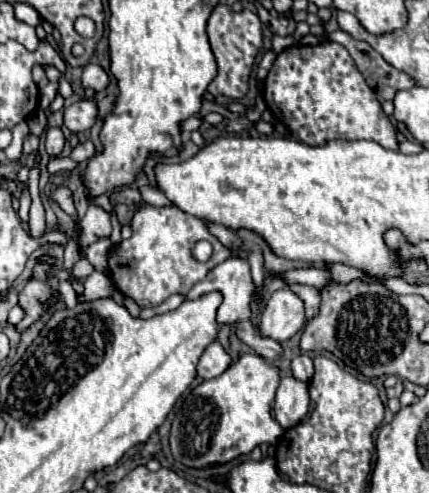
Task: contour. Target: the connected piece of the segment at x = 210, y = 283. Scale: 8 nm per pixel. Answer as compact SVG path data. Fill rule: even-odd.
M228 259L220 265L216 265L208 277L202 281L202 283L196 283L190 293L186 295L186 299L198 299L200 295L206 295L210 291L220 291L222 293L222 305L218 307L218 325L230 325L230 327L236 327L236 337L246 343L250 349L254 349L258 355L266 357L266 359L276 359L280 353L282 353L282 347L278 341L270 339L270 337L264 337L260 335L260 329L252 325L250 321L250 297L252 297L252 289L254 289L254 283L252 283L252 277L250 277L250 265L246 259Z

